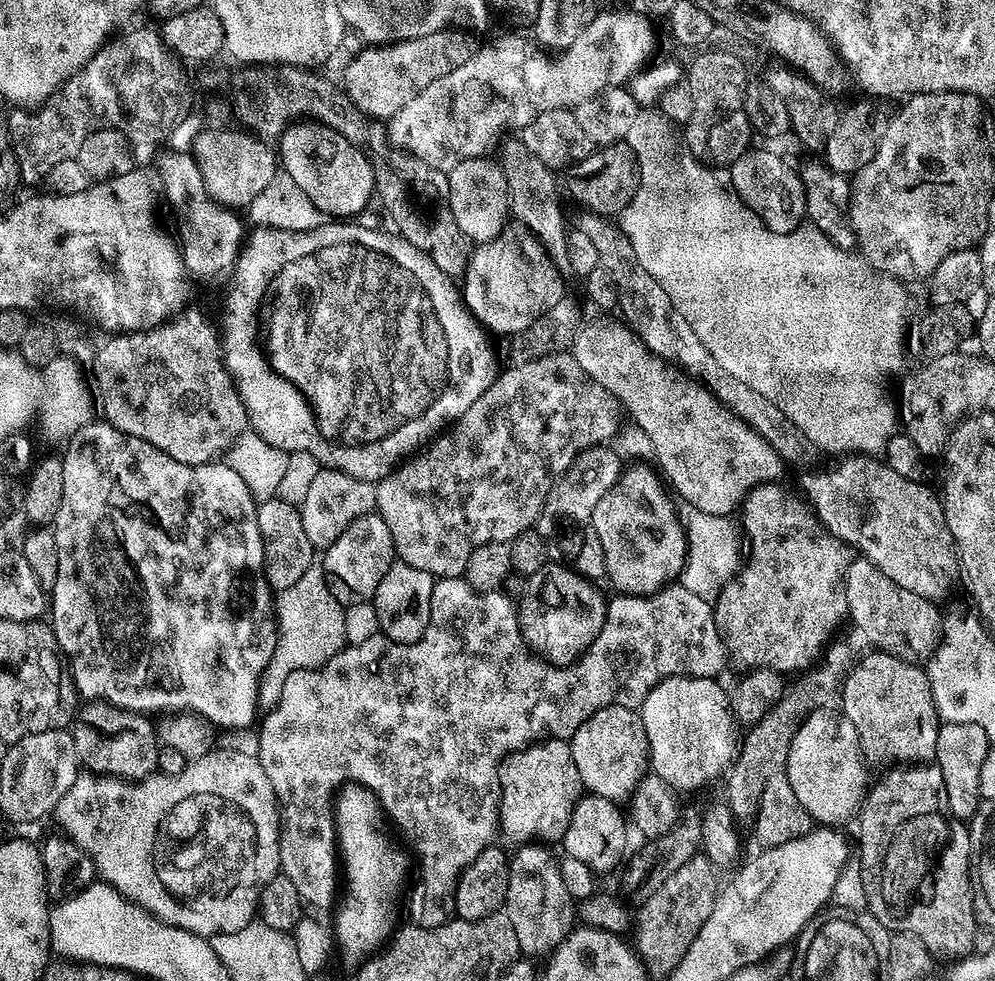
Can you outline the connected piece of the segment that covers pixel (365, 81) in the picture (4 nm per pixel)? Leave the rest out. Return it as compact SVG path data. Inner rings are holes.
M443 33L397 44L368 46L344 64L342 91L349 103L369 121L388 122L406 106L406 102L410 102L410 98L426 90L430 82L438 82L438 78L450 74L450 70L458 70L469 55L469 49L464 49L458 41L451 40L448 34Z

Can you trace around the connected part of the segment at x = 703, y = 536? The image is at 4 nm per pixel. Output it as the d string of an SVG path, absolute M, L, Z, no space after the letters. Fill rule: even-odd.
M686 503L679 505L678 515L684 527L687 544L684 568L681 569L678 577L679 587L690 590L690 594L698 594L698 598L715 602L720 591L731 582L732 577L742 567L742 540L738 535L737 525L735 523L732 525L733 521L727 516L702 514L702 510Z

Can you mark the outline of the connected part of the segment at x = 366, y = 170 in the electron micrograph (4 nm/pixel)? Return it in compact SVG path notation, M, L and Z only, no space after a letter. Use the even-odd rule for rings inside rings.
M310 122L293 125L279 137L279 157L286 160L288 176L298 190L302 190L314 206L328 218L356 218L360 211L374 200L377 191L377 169L368 161L363 147L346 142L338 134Z

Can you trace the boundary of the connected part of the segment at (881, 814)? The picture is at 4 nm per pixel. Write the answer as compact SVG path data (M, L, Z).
M916 762L911 766L892 766L885 772L888 773L877 784L875 781L867 789L864 803L861 804L858 813L858 821L860 820L860 888L865 896L867 915L873 916L878 922L882 922L882 926L888 929L889 933L905 932L911 936L917 936L932 951L933 957L965 957L973 951L978 931L978 921L972 901L972 879L968 873L970 858L972 857L972 837L969 829L949 812L946 786L942 782L942 770L936 763Z

